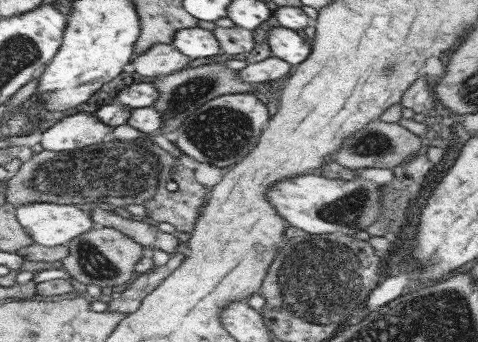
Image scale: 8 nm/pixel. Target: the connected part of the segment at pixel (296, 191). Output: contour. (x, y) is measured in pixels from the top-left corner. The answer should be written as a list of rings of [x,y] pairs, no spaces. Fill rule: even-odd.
[[[304,174],[274,183],[267,190],[267,198],[291,226],[310,234],[350,235],[366,230],[382,216],[383,188],[382,184],[361,178],[343,180]]]

